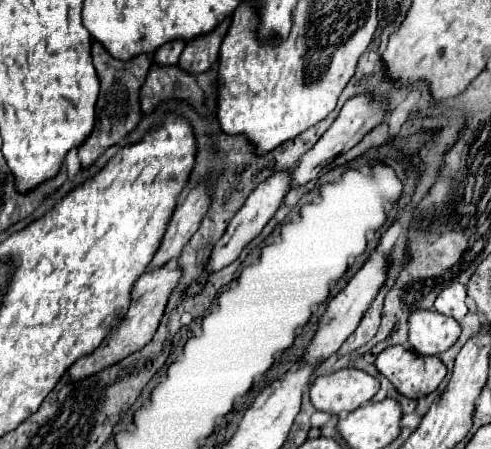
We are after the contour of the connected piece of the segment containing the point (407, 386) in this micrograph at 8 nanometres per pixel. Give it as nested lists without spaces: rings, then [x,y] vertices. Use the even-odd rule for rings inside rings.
[[[402,345],[384,349],[376,359],[376,369],[410,399],[432,393],[446,377],[446,365],[438,357],[422,357]]]

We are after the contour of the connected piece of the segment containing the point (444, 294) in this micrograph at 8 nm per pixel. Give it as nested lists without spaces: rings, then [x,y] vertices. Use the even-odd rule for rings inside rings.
[[[452,283],[444,291],[440,291],[440,295],[434,301],[434,309],[442,315],[450,315],[456,321],[460,321],[468,313],[466,287],[460,285],[460,283]]]

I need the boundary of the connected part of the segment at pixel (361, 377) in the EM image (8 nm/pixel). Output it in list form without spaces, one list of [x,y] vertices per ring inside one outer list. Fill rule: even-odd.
[[[346,367],[318,377],[310,389],[310,399],[318,411],[342,415],[370,401],[378,389],[380,381],[376,377],[354,367]]]

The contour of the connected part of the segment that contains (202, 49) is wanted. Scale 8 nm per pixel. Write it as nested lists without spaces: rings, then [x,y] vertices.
[[[230,19],[220,23],[212,33],[190,41],[180,55],[178,67],[182,71],[188,71],[194,77],[208,71],[218,59],[218,49],[222,45],[222,39],[224,39],[228,27],[230,27]]]

